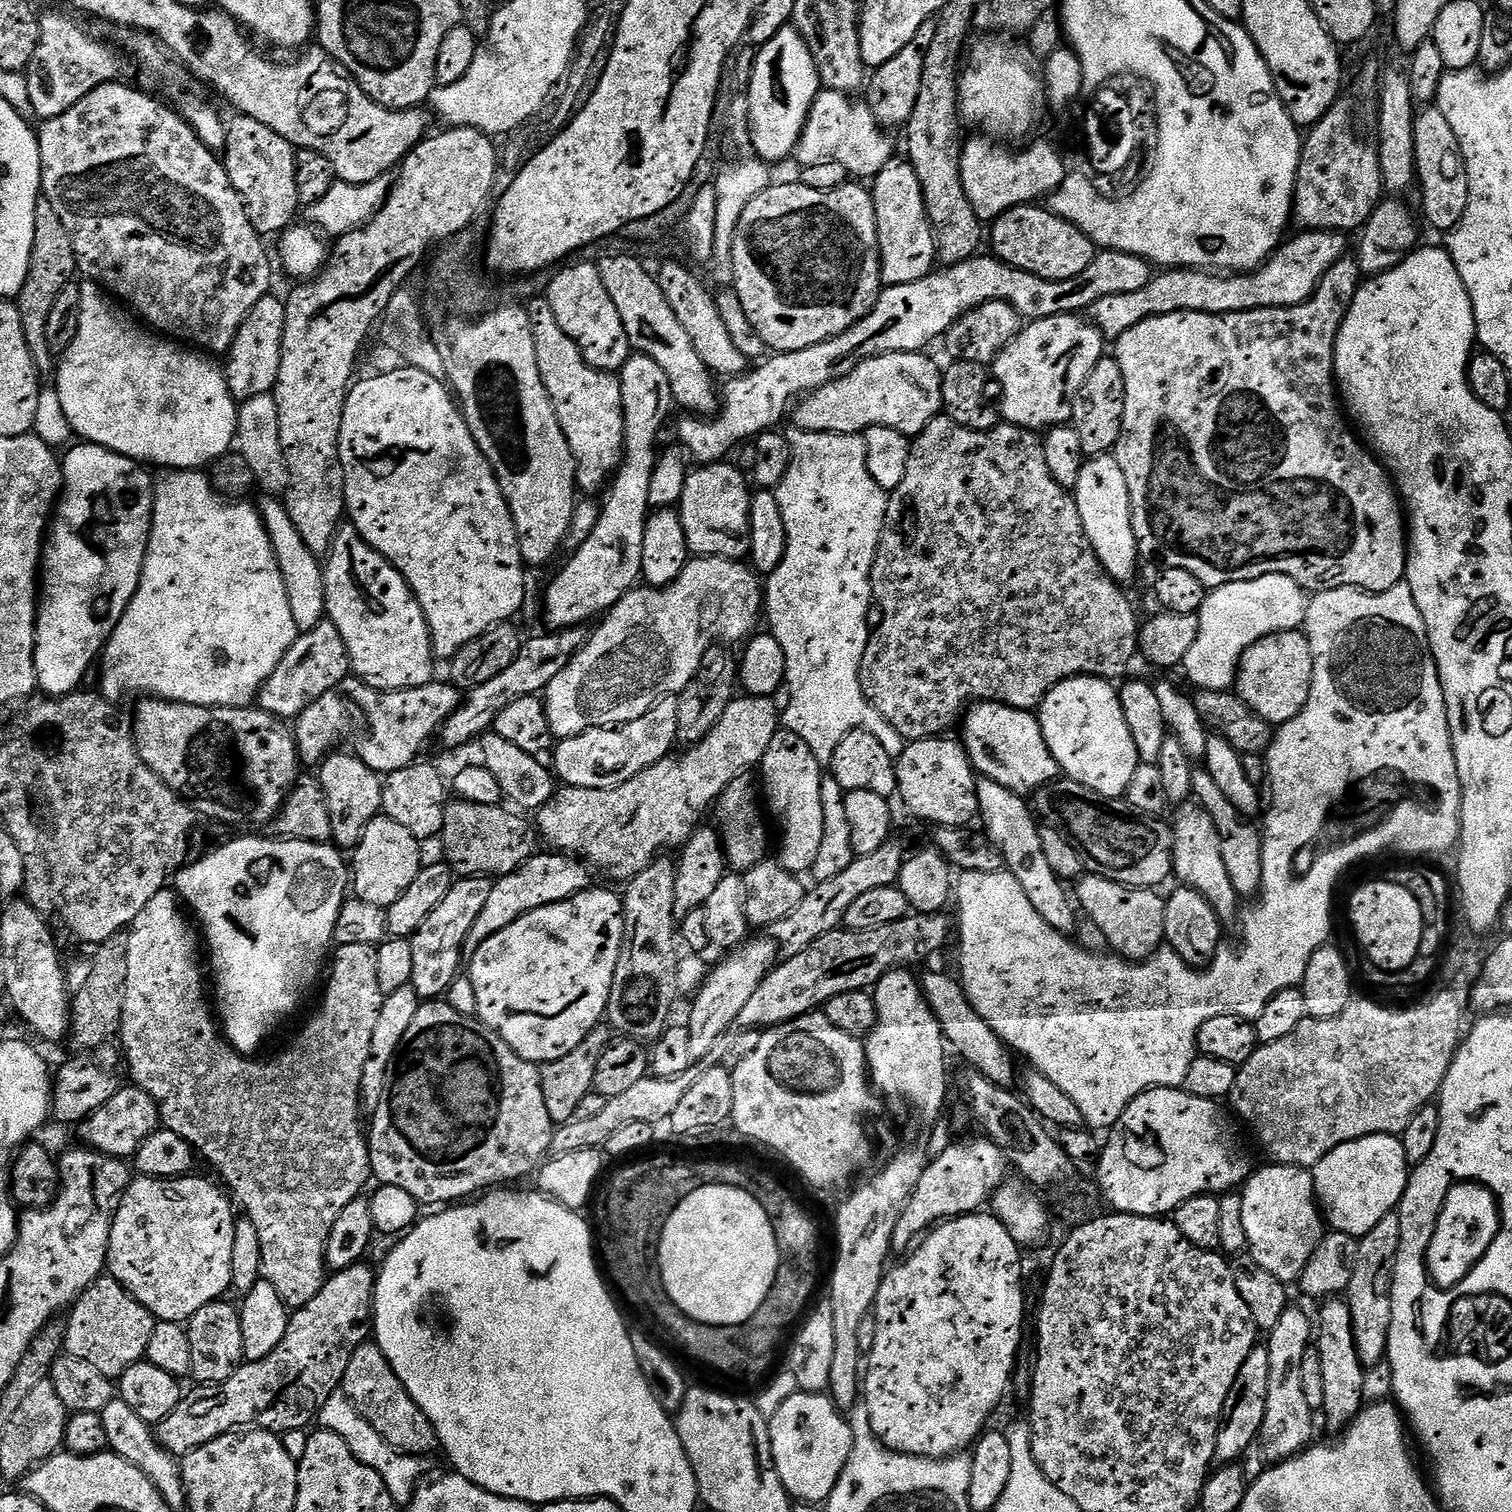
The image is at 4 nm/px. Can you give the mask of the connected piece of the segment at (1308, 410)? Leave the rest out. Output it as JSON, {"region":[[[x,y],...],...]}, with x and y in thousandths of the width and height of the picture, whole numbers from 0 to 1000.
{"region":[[[892,168],[877,179],[874,185],[872,187],[870,194],[866,198],[857,202],[833,204],[813,208],[769,208],[758,210],[758,213],[753,213],[753,216],[747,216],[745,221],[738,224],[737,235],[742,245],[743,276],[737,301],[739,308],[742,308],[742,313],[745,315],[745,321],[747,324],[751,364],[755,368],[763,368],[763,370],[768,370],[767,372],[771,376],[787,377],[787,380],[790,380],[790,382],[792,382],[792,385],[795,385],[799,390],[813,385],[835,382],[837,380],[848,380],[851,382],[856,382],[860,389],[868,393],[880,389],[916,392],[927,386],[931,378],[930,339],[921,315],[893,282],[885,267],[885,257],[882,253],[884,222],[900,187],[899,173],[896,169]]]}

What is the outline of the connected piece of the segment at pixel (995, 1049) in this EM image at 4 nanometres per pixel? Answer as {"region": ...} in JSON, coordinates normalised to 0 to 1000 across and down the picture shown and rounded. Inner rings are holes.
{"region":[[[614,643],[610,646],[610,653],[611,659],[614,661],[614,665],[616,670],[620,673],[622,681],[624,682],[624,687],[628,694],[630,693],[638,702],[640,706],[646,707],[648,711],[655,713],[661,720],[669,720],[673,716],[673,709],[669,704],[670,696],[666,690],[663,690],[652,679],[651,674],[644,668],[644,665],[641,663],[640,658],[638,656],[638,651],[635,650],[632,645],[626,646],[624,643]]]}

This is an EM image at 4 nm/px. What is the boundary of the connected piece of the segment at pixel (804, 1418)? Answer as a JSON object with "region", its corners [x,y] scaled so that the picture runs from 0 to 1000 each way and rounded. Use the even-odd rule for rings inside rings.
{"region":[[[527,920],[508,939],[511,964],[517,978],[517,983],[524,993],[544,995],[552,985],[563,958],[562,937],[553,931],[550,923],[542,921]]]}

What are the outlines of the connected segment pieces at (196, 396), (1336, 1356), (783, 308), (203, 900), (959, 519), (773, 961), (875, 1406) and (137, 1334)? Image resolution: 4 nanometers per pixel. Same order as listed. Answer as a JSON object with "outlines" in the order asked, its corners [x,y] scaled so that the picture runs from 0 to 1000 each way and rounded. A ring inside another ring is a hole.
{"outlines":[[[[56,185],[53,188],[53,210],[52,210],[52,221],[49,221],[49,226],[41,233],[38,238],[38,243],[36,244],[36,256],[38,263],[41,266],[41,271],[46,279],[48,286],[54,292],[64,294],[68,296],[75,298],[83,303],[91,305],[96,308],[104,307],[106,311],[118,311],[126,312],[128,311],[135,311],[146,304],[147,302],[151,301],[154,298],[156,293],[156,274],[157,266],[152,261],[152,255],[148,249],[147,243],[145,240],[142,241],[134,232],[128,231],[126,229],[120,228],[116,224],[109,224],[103,219],[99,218],[95,214],[87,212],[84,209],[85,207],[72,194],[69,193],[65,188]]],[[[878,858],[872,863],[873,876],[869,878],[869,891],[872,893],[872,899],[874,900],[874,936],[881,944],[888,946],[897,938],[900,931],[903,931],[902,909],[903,905],[899,901],[896,890],[896,878],[892,866],[892,860],[889,858]]],[[[528,120],[524,122],[513,122],[503,126],[500,130],[491,139],[491,144],[488,144],[488,149],[485,152],[485,160],[484,161],[484,188],[488,200],[491,200],[491,205],[493,205],[493,210],[496,210],[496,216],[501,218],[501,224],[505,229],[511,231],[511,233],[524,233],[525,231],[533,231],[533,229],[541,229],[541,226],[546,226],[565,216],[581,200],[583,188],[582,187],[582,163],[581,163],[581,147],[578,142],[578,134],[576,126],[571,124],[571,121],[562,120],[554,123],[552,126],[538,126],[536,123]]],[[[161,553],[159,556],[153,556],[127,572],[120,573],[115,579],[116,589],[126,603],[127,600],[126,605],[131,611],[132,608],[136,630],[140,632],[144,661],[142,667],[147,685],[156,695],[162,697],[171,696],[169,695],[177,689],[177,685],[198,668],[201,658],[204,653],[208,652],[209,647],[210,651],[222,620],[224,604],[231,590],[231,574],[225,567],[227,566],[226,562],[219,558],[179,555]]],[[[626,276],[616,278],[603,291],[599,316],[597,316],[597,319],[587,329],[585,350],[577,375],[578,399],[585,404],[585,408],[580,415],[579,413],[576,416],[573,433],[570,433],[570,459],[574,462],[575,469],[580,471],[596,487],[596,490],[603,491],[626,485],[624,483],[632,476],[633,478],[639,467],[644,464],[659,464],[671,468],[685,470],[697,454],[704,450],[710,450],[711,447],[726,447],[727,450],[740,450],[747,446],[746,441],[749,436],[752,436],[755,417],[753,410],[751,413],[751,405],[745,393],[741,389],[743,388],[733,380],[726,366],[724,366],[721,356],[718,356],[710,326],[697,319],[697,313],[694,313],[694,308],[692,308],[690,290],[685,285],[661,279],[653,286],[645,286],[644,283]]],[[[506,620],[501,624],[495,624],[486,630],[485,635],[479,635],[472,640],[468,644],[468,648],[463,651],[460,657],[460,662],[458,664],[458,670],[454,674],[454,679],[458,685],[458,702],[464,701],[467,697],[474,695],[476,687],[487,677],[488,671],[493,666],[493,663],[498,659],[499,655],[504,649],[507,643],[510,643],[515,637],[515,625],[513,622]],[[495,626],[495,627],[495,627]]],[[[644,803],[634,804],[631,807],[625,807],[624,810],[616,813],[597,831],[595,837],[588,838],[582,849],[578,870],[581,882],[578,885],[578,893],[573,898],[573,904],[570,907],[570,927],[574,931],[575,943],[578,948],[590,960],[596,960],[600,963],[612,963],[614,966],[629,964],[642,958],[651,946],[656,933],[661,929],[661,925],[667,921],[667,915],[670,915],[673,907],[672,896],[675,894],[675,886],[677,884],[677,839],[675,837],[675,823],[668,819],[665,811],[663,811],[658,803]]],[[[69,843],[65,844],[47,863],[44,875],[42,891],[44,896],[63,904],[72,911],[78,911],[86,906],[86,903],[97,897],[99,884],[104,874],[75,845]]]]}

